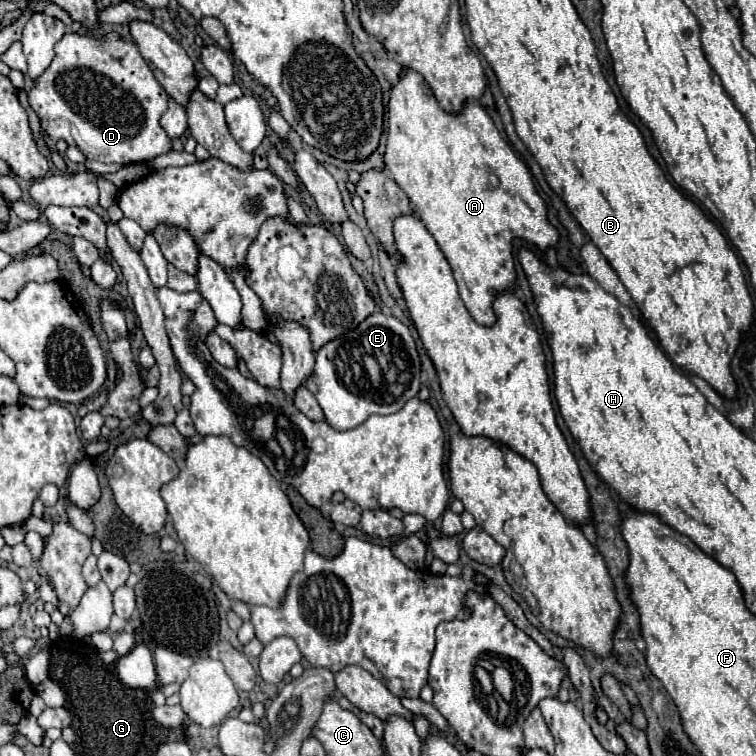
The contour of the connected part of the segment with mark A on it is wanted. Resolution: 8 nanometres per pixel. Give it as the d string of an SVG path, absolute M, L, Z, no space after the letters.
M405 69L401 81L391 89L385 167L391 171L395 183L407 193L415 213L421 217L427 231L445 253L461 299L471 317L479 325L491 327L497 321L493 311L495 297L517 285L513 241L523 239L529 245L535 245L539 251L547 251L561 239L559 231L547 219L547 205L535 191L527 165L513 153L487 111L477 101L467 101L461 113L449 115L439 107L425 79L419 73Z

